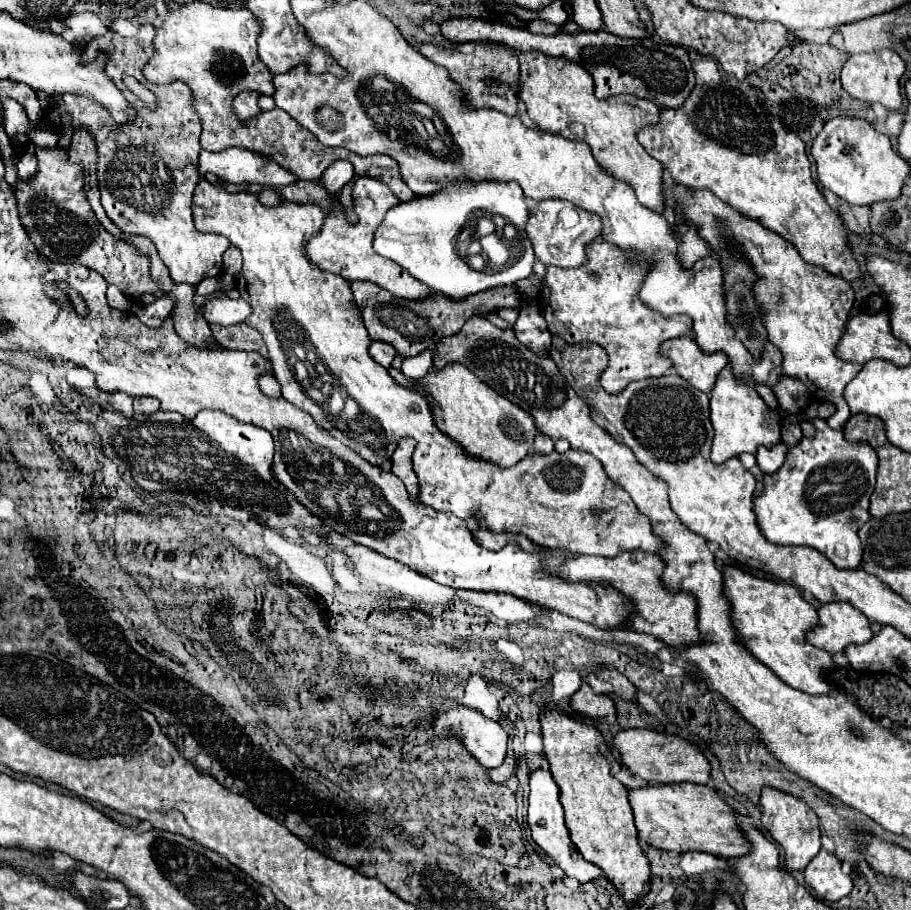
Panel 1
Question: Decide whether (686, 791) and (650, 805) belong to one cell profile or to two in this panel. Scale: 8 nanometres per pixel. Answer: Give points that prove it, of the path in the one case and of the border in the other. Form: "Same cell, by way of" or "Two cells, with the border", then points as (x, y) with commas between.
Same cell, by way of (660, 797)

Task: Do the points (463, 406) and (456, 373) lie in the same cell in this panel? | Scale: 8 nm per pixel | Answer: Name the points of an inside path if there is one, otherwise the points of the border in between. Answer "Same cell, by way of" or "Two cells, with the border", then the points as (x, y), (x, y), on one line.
Same cell, by way of (459, 396)

